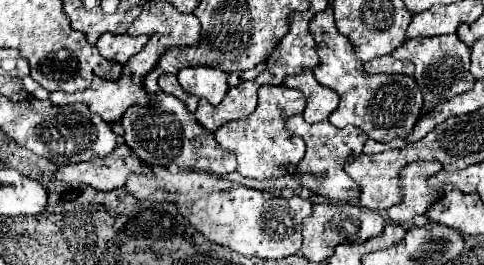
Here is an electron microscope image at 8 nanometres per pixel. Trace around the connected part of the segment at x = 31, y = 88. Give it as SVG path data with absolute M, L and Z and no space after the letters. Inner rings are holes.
M27 76L22 79L23 87L29 95L35 96L36 98L42 97L45 94L45 89L41 87L31 76Z

